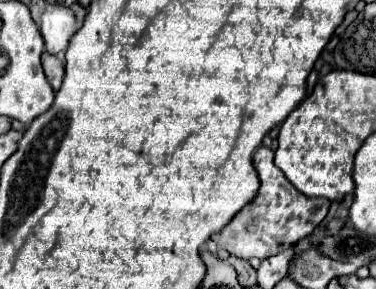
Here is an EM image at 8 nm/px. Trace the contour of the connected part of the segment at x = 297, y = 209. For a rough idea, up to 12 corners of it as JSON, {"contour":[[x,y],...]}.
{"contour":[[259,147],[257,197],[211,239],[267,259],[311,235],[331,203],[309,199]]}

